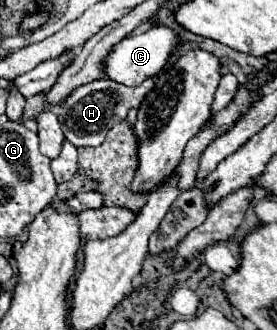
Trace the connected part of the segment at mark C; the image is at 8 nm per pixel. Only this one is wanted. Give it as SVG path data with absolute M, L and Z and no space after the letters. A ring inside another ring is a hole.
M153 24L149 30L127 36L127 38L123 38L123 42L119 42L119 46L115 46L115 50L105 60L105 74L107 74L107 78L111 78L119 84L137 86L145 78L159 74L167 66L171 52L177 50L179 46L181 46L181 36L173 28Z

